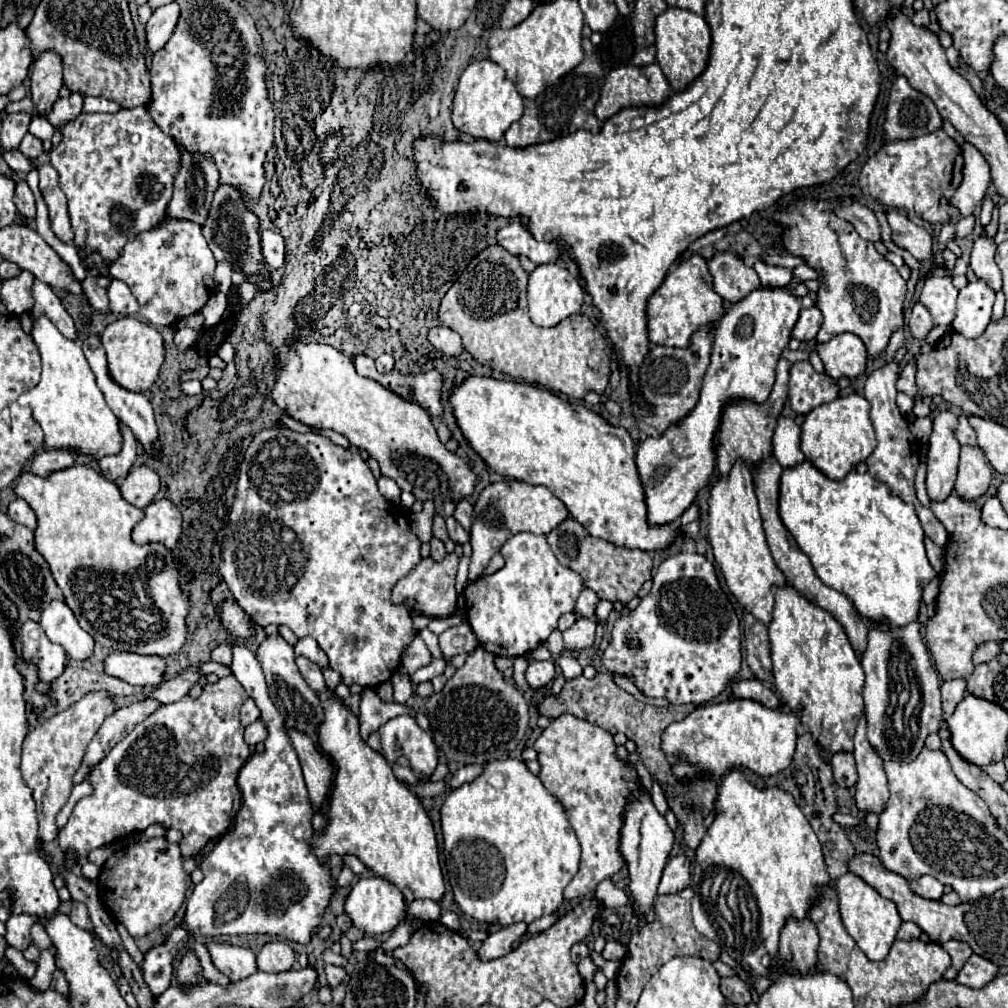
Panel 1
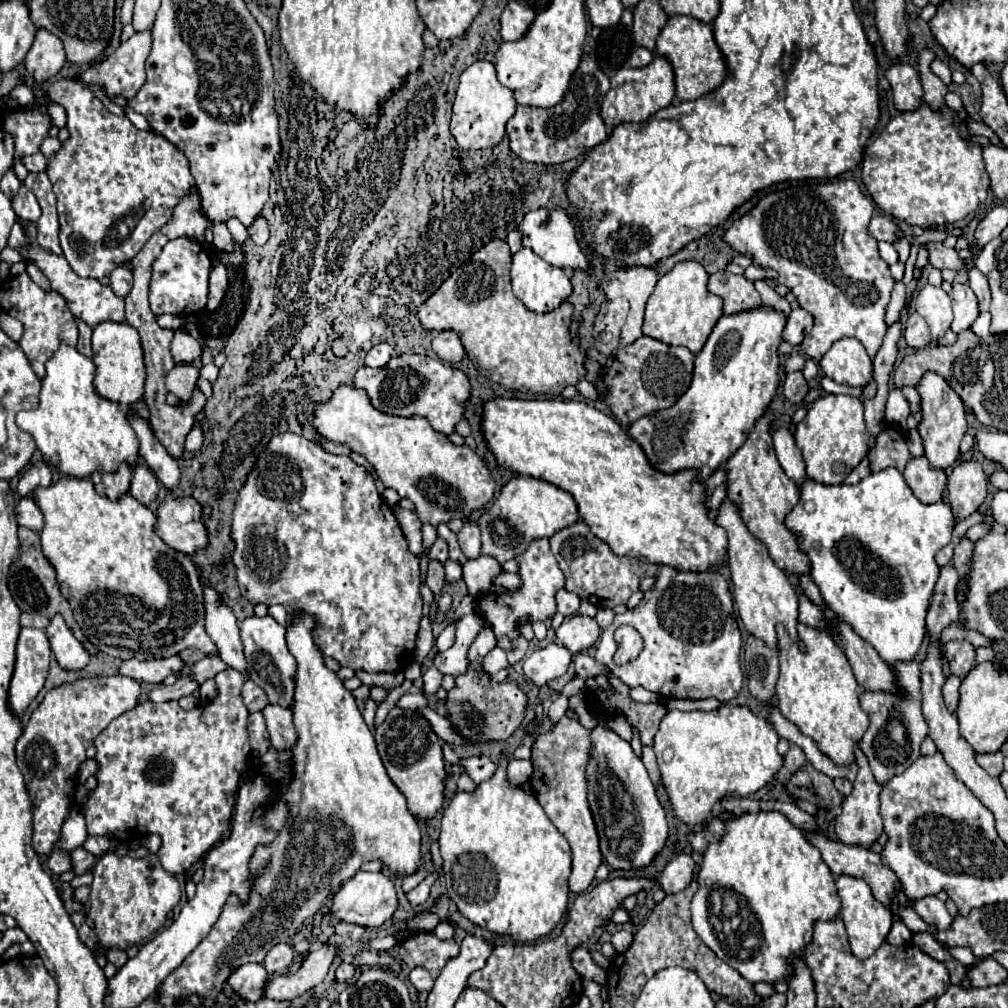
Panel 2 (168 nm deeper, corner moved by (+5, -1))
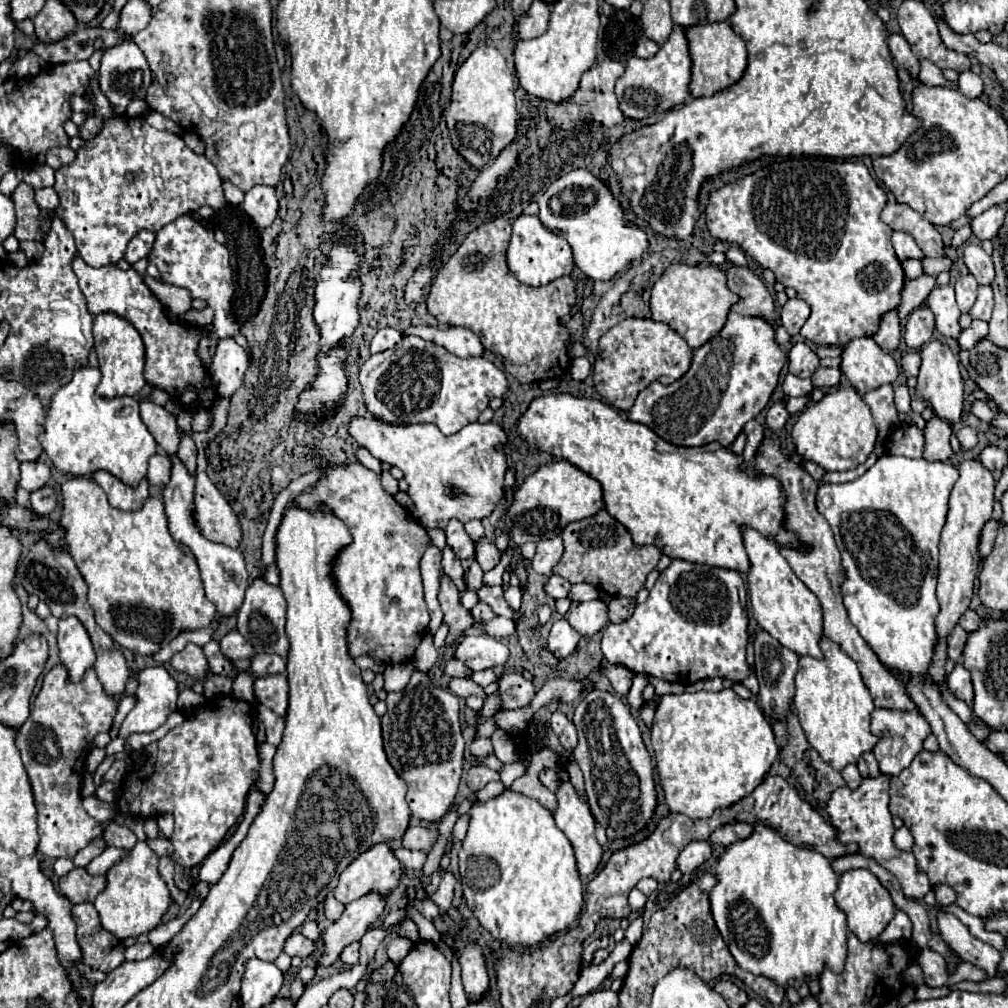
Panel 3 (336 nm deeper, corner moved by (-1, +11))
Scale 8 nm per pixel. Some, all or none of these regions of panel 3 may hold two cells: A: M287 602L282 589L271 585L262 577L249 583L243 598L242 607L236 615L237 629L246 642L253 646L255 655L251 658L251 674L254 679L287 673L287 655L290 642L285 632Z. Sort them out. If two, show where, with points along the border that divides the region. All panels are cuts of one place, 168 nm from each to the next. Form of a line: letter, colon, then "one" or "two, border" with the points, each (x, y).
A: two, border (255, 655), (257, 653), (270, 653), (286, 659)

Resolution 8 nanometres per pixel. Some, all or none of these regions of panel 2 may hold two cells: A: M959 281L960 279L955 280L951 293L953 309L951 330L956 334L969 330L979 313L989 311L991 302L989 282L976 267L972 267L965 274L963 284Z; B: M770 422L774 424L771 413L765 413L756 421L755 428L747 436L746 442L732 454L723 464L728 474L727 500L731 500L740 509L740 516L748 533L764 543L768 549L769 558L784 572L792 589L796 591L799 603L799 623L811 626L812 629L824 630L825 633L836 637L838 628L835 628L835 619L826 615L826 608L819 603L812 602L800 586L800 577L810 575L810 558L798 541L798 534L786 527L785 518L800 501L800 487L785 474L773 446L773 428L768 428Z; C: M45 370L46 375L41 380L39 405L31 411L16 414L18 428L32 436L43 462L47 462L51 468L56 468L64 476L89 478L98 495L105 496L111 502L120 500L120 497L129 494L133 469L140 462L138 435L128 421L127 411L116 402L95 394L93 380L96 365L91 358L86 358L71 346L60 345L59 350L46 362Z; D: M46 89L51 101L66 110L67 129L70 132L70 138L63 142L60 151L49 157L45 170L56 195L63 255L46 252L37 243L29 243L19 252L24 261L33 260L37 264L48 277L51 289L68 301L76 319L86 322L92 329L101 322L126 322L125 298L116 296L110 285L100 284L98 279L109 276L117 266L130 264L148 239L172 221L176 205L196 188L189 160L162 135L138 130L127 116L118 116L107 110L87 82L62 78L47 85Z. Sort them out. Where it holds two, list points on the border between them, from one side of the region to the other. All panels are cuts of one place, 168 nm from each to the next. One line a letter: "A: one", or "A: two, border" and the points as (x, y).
A: two, border (965, 280), (976, 298), (977, 310), (979, 312)
B: one
C: two, border (132, 469), (124, 461), (113, 472), (97, 470), (88, 477)
D: two, border (63, 254), (69, 265), (79, 275), (97, 279)

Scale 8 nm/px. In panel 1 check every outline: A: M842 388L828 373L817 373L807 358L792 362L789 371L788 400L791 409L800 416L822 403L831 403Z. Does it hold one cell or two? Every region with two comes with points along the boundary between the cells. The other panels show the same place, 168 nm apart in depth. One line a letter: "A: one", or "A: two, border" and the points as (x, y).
A: one

